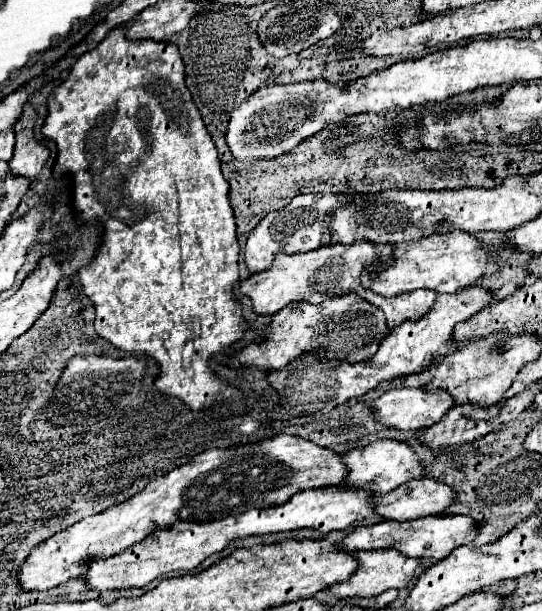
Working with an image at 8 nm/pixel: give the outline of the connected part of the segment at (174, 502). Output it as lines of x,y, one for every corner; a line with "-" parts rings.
286,433
258,443
208,449
170,471
166,477
154,479
152,485
138,493
138,497
86,517
36,545
20,565
16,579
22,591
46,591
86,573
86,561
90,557
120,553
142,541
142,537
146,537
154,527
170,527
174,521
182,519
214,521
256,507
280,505
304,489
340,485
342,477
346,477
346,467
338,453

